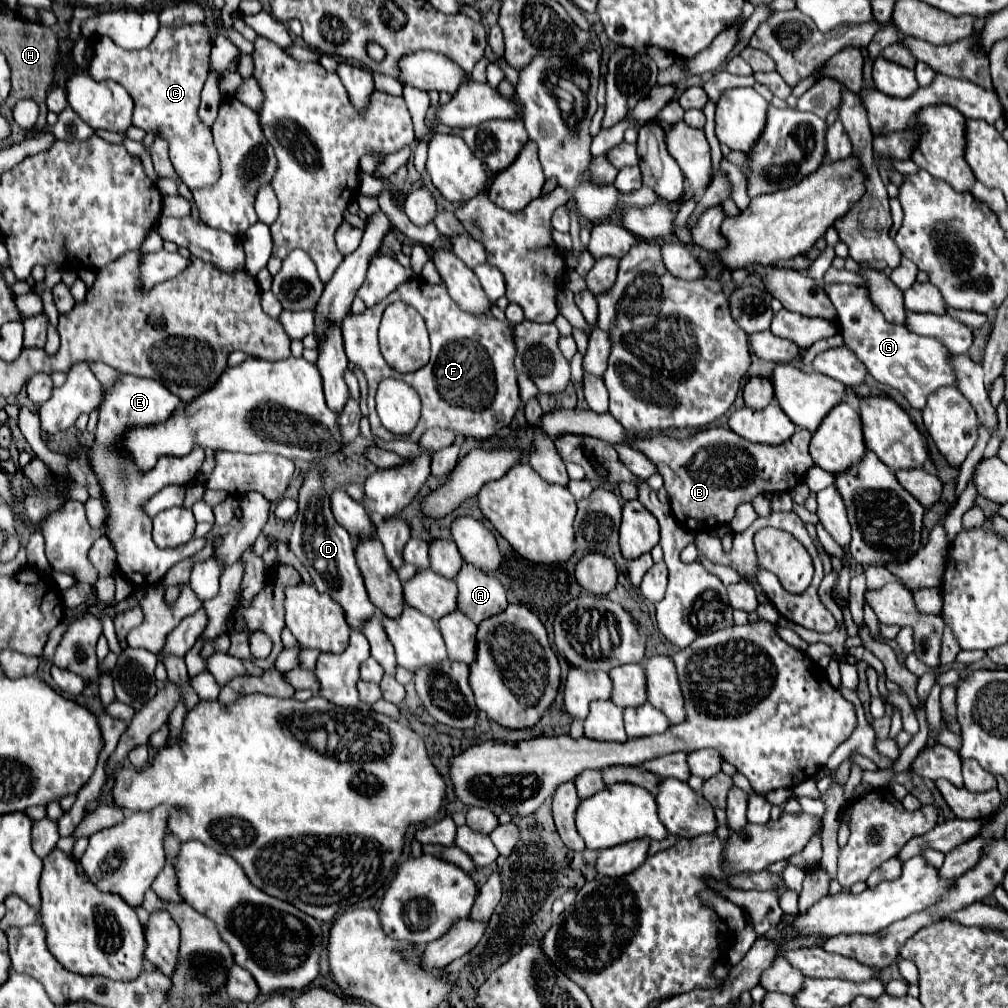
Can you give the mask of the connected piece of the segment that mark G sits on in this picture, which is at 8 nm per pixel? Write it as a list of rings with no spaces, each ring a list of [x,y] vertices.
[[[824,285],[828,297],[832,299],[844,345],[866,365],[868,373],[894,389],[898,389],[912,407],[924,409],[926,399],[940,387],[956,385],[956,377],[950,365],[950,353],[940,345],[940,341],[930,337],[920,337],[904,329],[902,325],[892,325],[884,319],[880,309],[868,299],[866,289],[854,285]]]

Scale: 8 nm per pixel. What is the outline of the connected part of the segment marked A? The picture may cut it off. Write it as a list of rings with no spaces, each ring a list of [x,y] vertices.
[[[464,563],[458,577],[458,609],[476,625],[508,607],[506,589],[490,573],[482,573],[470,563]]]

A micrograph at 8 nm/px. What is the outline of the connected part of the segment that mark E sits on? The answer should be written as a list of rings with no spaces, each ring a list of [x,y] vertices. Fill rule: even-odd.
[[[120,375],[112,387],[104,389],[104,401],[100,403],[98,409],[98,431],[96,431],[96,441],[90,449],[90,461],[92,461],[92,469],[98,475],[100,483],[102,483],[102,491],[104,491],[104,499],[110,511],[108,517],[108,527],[106,527],[106,535],[110,537],[110,541],[116,547],[118,553],[118,567],[122,569],[122,573],[136,585],[136,587],[150,587],[156,585],[166,571],[182,561],[184,557],[194,555],[196,551],[200,551],[204,547],[204,539],[194,539],[188,545],[176,547],[176,549],[160,549],[156,547],[156,543],[152,541],[152,519],[142,511],[142,503],[148,501],[154,493],[158,493],[162,487],[166,485],[186,485],[190,483],[196,473],[200,471],[200,465],[204,461],[204,451],[196,449],[190,455],[178,459],[178,457],[162,457],[160,463],[156,463],[156,467],[150,473],[140,475],[136,469],[132,469],[132,465],[126,465],[120,455],[118,455],[118,447],[116,441],[120,439],[120,429],[122,433],[128,431],[132,425],[152,425],[152,423],[160,423],[164,419],[170,417],[170,413],[174,409],[178,409],[182,405],[182,401],[172,395],[164,385],[160,385],[154,379],[144,379],[144,377],[134,377],[134,375]]]

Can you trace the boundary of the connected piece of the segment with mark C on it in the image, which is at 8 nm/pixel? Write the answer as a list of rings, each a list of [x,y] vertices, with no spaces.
[[[200,23],[176,29],[160,27],[152,43],[140,51],[126,51],[112,39],[98,37],[94,43],[94,59],[88,69],[96,81],[112,79],[132,95],[132,125],[146,133],[156,131],[168,141],[170,161],[178,177],[192,191],[214,185],[220,177],[220,161],[212,143],[210,127],[206,127],[196,113],[200,105],[200,91],[208,77],[210,49],[210,31]]]

